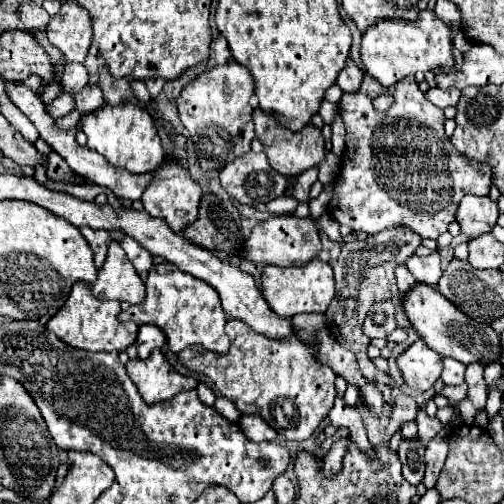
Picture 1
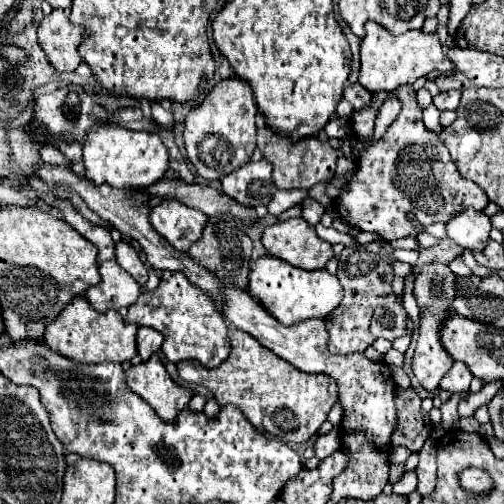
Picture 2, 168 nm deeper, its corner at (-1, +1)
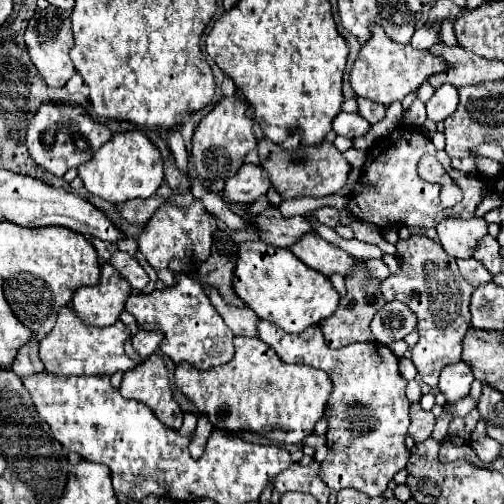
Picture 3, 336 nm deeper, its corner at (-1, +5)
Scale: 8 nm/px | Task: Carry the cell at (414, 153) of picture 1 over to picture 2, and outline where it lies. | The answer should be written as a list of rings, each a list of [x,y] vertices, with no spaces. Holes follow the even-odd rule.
[[[402,86],[394,94],[374,94],[374,100],[364,110],[354,110],[350,116],[350,128],[358,138],[370,138],[374,134],[374,120],[386,98],[396,98],[402,102],[402,110],[390,124],[386,134],[370,144],[366,152],[356,160],[356,170],[346,186],[346,190],[336,200],[336,212],[340,218],[364,232],[376,232],[384,240],[396,240],[412,236],[416,232],[408,214],[414,214],[418,226],[428,226],[434,222],[448,222],[466,208],[484,210],[488,204],[486,192],[470,180],[464,180],[446,146],[438,134],[430,132],[422,124],[422,110],[416,106],[416,94],[412,86]]]

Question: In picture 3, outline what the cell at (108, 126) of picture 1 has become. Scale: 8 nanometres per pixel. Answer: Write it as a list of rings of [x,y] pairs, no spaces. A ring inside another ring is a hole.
[[[140,130],[118,132],[94,154],[90,162],[78,168],[78,176],[90,194],[120,204],[130,198],[152,196],[164,180],[164,160],[160,150]]]

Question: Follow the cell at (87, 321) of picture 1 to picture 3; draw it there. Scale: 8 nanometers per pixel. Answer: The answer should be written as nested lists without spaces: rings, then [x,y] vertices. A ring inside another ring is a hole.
[[[64,306],[58,312],[56,326],[46,334],[46,338],[40,342],[40,358],[44,362],[44,368],[58,374],[58,376],[84,376],[84,374],[114,374],[116,370],[128,372],[136,366],[132,358],[124,352],[124,342],[130,338],[128,326],[124,326],[120,320],[114,326],[98,328],[98,326],[86,326],[74,314],[72,306]]]

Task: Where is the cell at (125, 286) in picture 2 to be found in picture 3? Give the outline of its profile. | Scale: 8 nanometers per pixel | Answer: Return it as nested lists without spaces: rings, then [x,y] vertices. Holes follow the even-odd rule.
[[[106,262],[102,264],[102,278],[96,286],[78,288],[72,306],[76,314],[92,326],[110,326],[124,310],[124,302],[130,296],[130,284]]]

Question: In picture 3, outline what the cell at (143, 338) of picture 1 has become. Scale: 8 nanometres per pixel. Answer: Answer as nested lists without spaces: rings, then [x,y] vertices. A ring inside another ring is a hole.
[[[138,330],[138,334],[132,336],[132,346],[142,358],[148,358],[150,354],[154,354],[160,340],[162,340],[162,332],[158,330]]]

